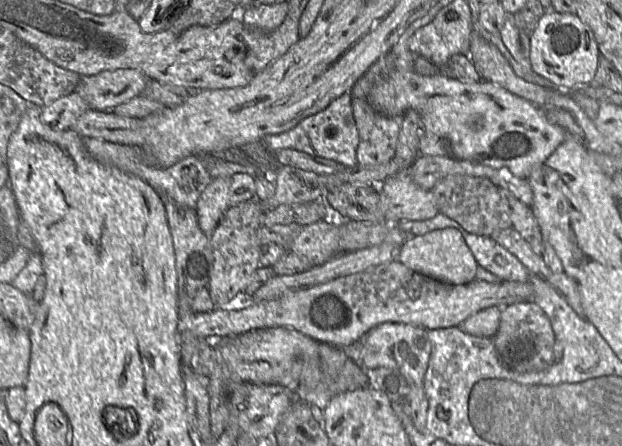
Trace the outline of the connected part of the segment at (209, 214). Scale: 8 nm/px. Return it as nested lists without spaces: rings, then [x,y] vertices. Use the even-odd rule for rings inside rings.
[[[229,177],[214,178],[198,198],[194,210],[199,227],[206,236],[211,236],[223,214],[230,206],[230,185],[231,178]]]

